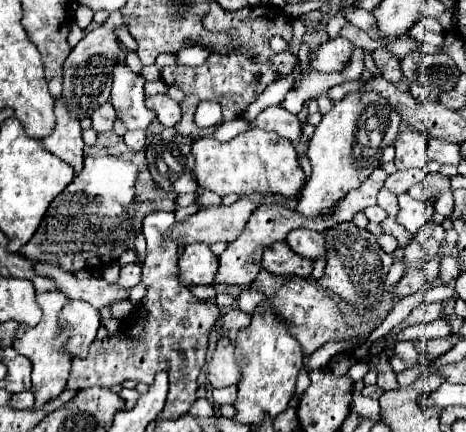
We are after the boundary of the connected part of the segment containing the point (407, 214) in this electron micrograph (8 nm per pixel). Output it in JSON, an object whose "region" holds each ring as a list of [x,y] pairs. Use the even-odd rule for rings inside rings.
{"region":[[[409,194],[399,196],[399,212],[397,212],[397,222],[409,232],[417,234],[431,218],[433,218],[433,206],[427,202],[413,200]]]}

